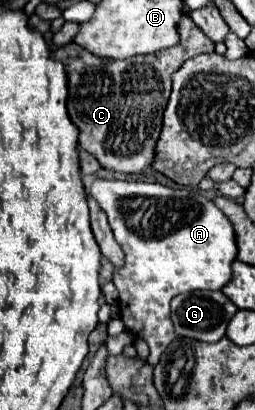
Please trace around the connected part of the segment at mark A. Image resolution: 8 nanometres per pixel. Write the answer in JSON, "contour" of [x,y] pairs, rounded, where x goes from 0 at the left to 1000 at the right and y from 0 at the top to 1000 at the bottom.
{"contour":[[[376,434],[353,459],[353,478],[392,498],[424,527],[424,546],[455,590],[494,620],[486,654],[447,663],[447,698],[471,712],[471,776],[494,805],[557,829],[588,849],[580,883],[604,893],[627,878],[643,849],[690,824],[667,780],[667,732],[690,717],[737,707],[863,707],[910,673],[902,644],[925,634],[925,580],[902,537],[831,498],[824,483],[745,459],[667,459],[612,444],[502,444],[502,439],[408,439]]]}

